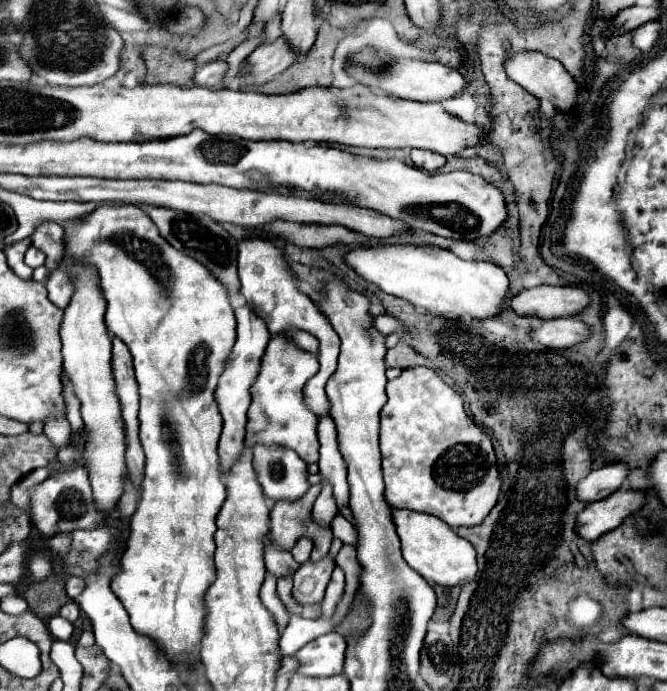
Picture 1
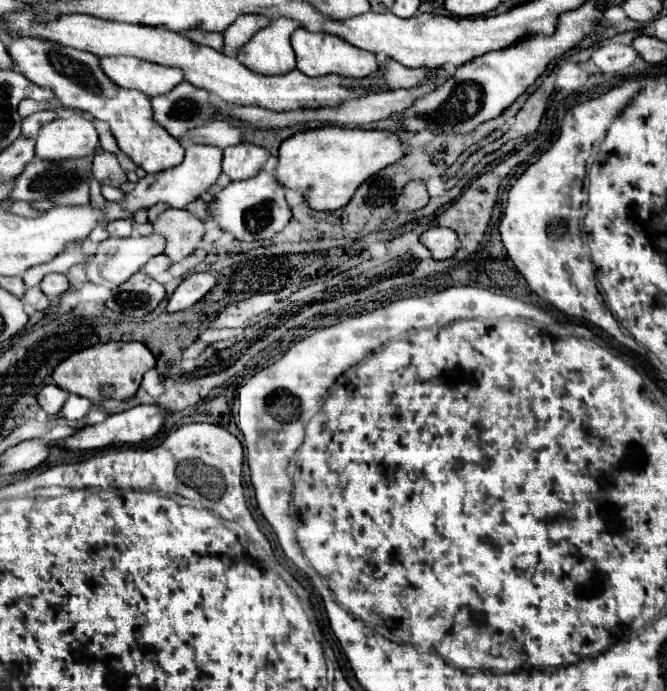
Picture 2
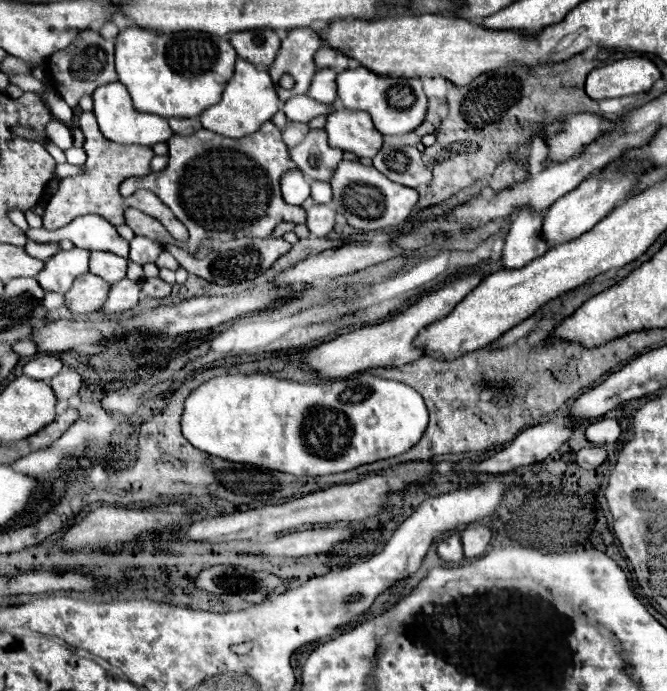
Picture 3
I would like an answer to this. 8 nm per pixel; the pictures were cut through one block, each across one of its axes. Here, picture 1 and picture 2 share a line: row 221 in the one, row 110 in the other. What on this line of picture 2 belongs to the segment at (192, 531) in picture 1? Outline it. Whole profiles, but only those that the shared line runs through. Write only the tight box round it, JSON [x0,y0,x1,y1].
[8,36,184,174]

